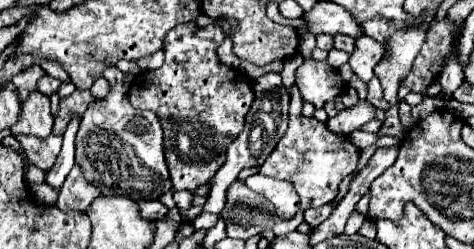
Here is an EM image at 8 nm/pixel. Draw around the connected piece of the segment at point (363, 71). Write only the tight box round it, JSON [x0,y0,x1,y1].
[348,36,384,82]

